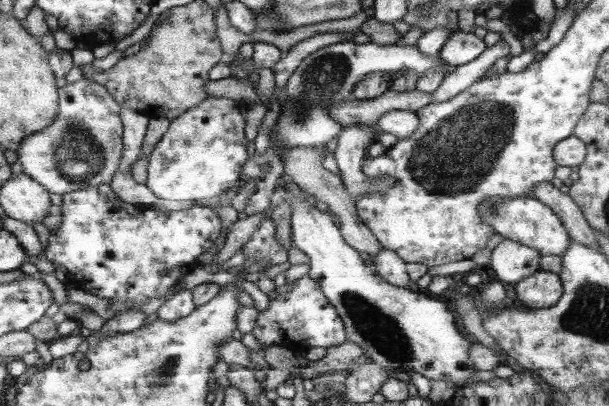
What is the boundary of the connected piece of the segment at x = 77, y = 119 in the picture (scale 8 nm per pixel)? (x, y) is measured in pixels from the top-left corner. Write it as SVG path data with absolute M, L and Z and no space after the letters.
M84 76L77 80L75 83L67 83L64 87L60 88L60 112L57 114L56 120L49 127L41 130L37 133L25 137L21 142L20 150L17 151L18 162L23 166L23 173L27 174L30 178L39 182L42 186L48 188L48 191L52 194L65 195L69 192L73 193L80 189L85 189L89 186L98 186L101 184L111 183L113 175L117 173L119 169L119 163L121 163L121 157L123 157L123 124L121 118L119 118L119 110L122 109L122 104L118 103L115 98L112 97L111 91L107 86L103 86L99 82L93 82L92 78L85 78Z

